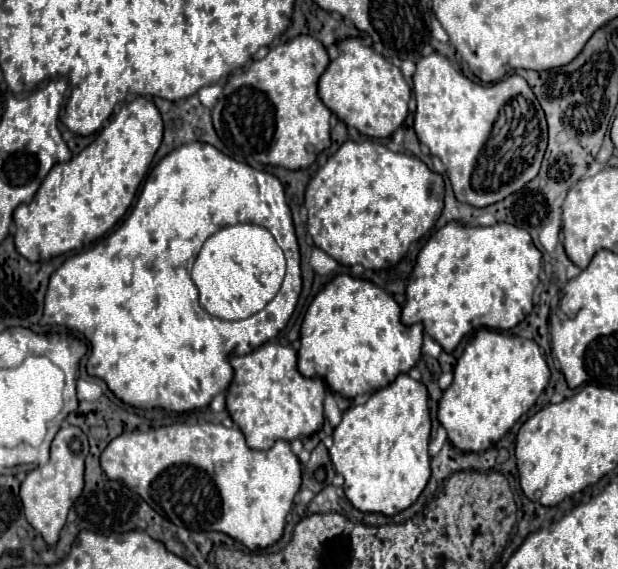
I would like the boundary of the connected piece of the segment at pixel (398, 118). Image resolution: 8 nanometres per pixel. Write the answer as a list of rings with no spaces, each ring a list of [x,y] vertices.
[[[346,37],[336,41],[338,57],[330,61],[318,81],[318,95],[324,105],[338,115],[346,125],[356,127],[368,137],[390,137],[408,115],[410,87],[402,71],[386,61],[380,53],[364,47],[360,37]]]

